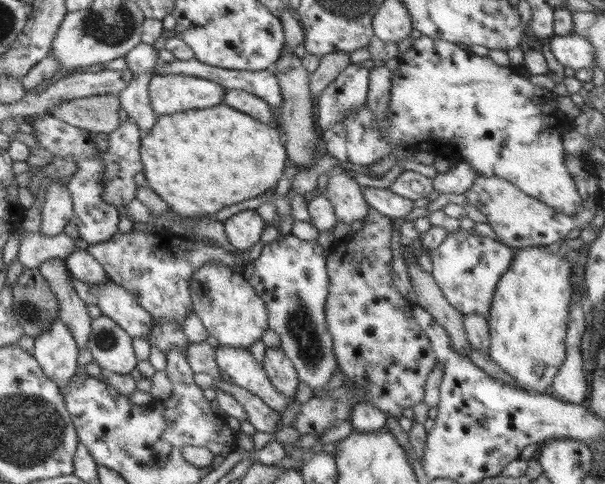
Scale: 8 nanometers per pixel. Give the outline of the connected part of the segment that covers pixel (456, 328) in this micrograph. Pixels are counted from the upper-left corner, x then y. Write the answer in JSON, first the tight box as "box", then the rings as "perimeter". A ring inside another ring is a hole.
{"box":[401,245,471,356],"perimeter":[[[401,245],[401,248],[404,251],[402,254],[411,278],[411,285],[417,295],[417,305],[422,306],[433,316],[435,321],[439,322],[441,327],[445,328],[450,337],[452,348],[457,353],[467,356],[471,347],[464,328],[464,315],[445,299],[434,277],[425,272],[418,264],[419,252],[414,250],[413,255],[408,259],[409,245]]]}

